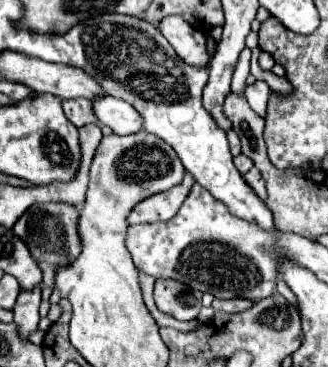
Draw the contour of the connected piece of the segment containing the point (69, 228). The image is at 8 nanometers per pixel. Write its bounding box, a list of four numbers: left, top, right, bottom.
[21,202,81,288]

